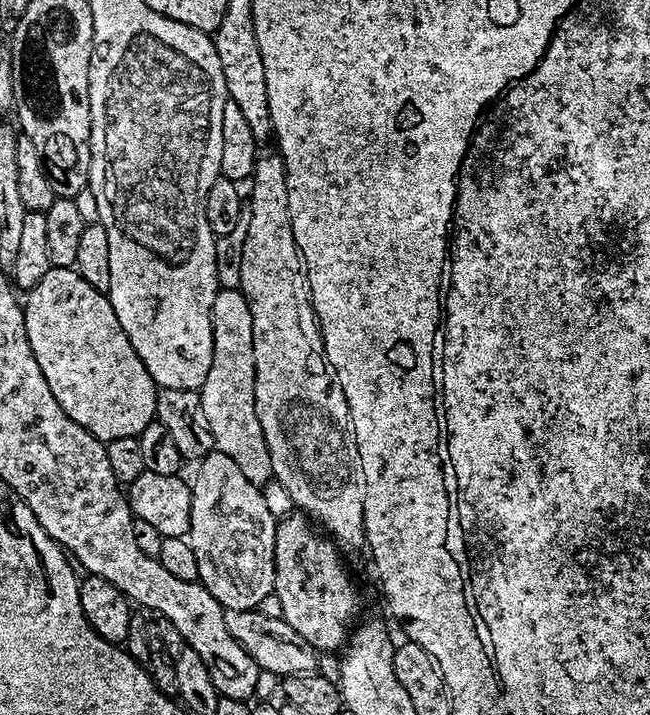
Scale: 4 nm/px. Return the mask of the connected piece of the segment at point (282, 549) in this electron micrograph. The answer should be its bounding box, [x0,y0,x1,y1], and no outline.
[274,511,360,653]

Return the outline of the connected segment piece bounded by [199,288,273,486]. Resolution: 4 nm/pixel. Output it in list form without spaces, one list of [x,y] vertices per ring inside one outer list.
[[[221,288],[212,307],[212,361],[204,387],[199,389],[206,422],[210,422],[215,451],[238,462],[238,470],[257,486],[273,479],[270,450],[258,422],[254,402],[256,362],[254,354],[254,318],[239,288]]]

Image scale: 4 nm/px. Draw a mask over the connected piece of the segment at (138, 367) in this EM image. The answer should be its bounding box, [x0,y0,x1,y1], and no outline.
[22,267,158,440]

